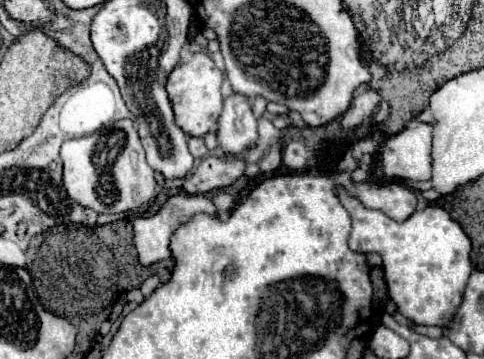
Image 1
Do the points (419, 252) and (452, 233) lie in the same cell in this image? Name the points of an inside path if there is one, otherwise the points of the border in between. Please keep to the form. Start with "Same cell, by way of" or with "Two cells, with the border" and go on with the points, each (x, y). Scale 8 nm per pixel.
Same cell, by way of (436, 244)

